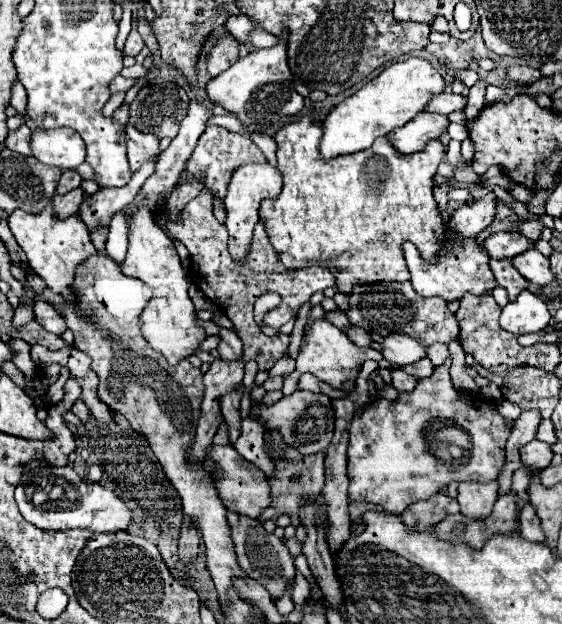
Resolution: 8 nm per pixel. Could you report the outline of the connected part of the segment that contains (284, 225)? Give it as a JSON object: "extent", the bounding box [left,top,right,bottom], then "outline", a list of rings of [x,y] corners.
{"extent":[259,110,445,294],"outline":[[[311,110],[305,118],[285,124],[275,136],[275,142],[279,146],[277,168],[283,176],[283,192],[277,200],[265,200],[265,204],[261,204],[259,216],[265,222],[265,232],[279,256],[279,262],[285,266],[285,270],[301,270],[321,264],[331,270],[337,280],[337,290],[343,294],[351,294],[357,284],[409,280],[409,270],[405,266],[401,250],[403,242],[413,242],[415,248],[419,248],[423,260],[435,262],[439,258],[445,222],[433,198],[433,176],[441,158],[445,156],[443,144],[439,140],[433,140],[429,146],[425,146],[423,152],[397,154],[389,140],[381,136],[367,150],[337,156],[325,162],[319,156],[319,140],[323,136],[323,128],[315,126],[315,116],[323,120],[325,112]]]}

